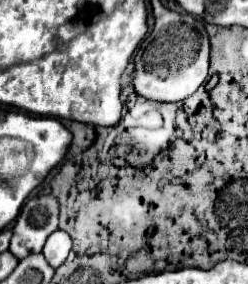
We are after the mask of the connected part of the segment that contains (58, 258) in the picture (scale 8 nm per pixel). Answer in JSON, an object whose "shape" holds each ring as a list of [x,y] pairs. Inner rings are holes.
{"shape":[[[61,229],[53,231],[43,247],[43,255],[51,267],[59,267],[67,259],[69,251],[71,251],[71,237]]]}

